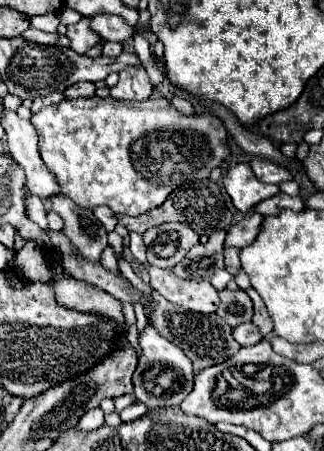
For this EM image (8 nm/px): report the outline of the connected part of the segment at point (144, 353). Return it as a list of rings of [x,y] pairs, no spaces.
[[[149,324],[139,334],[139,346],[141,346],[139,364],[133,374],[135,398],[143,402],[147,408],[179,406],[193,388],[193,366],[189,364],[189,358],[181,352],[181,348],[171,344]]]

